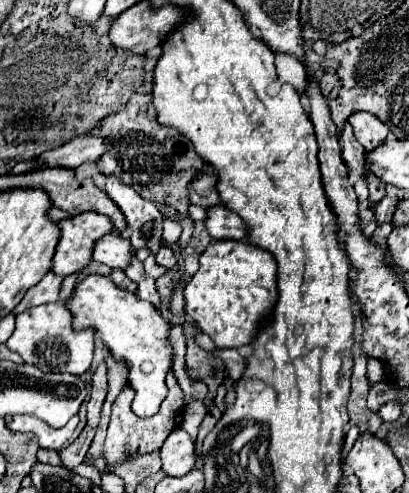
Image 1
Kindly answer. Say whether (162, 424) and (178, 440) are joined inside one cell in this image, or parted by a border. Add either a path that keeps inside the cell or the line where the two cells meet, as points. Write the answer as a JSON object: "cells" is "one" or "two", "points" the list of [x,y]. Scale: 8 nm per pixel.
{"cells":"two","points":[[159,452],[160,448],[163,446],[163,443],[166,441],[166,438],[176,428],[180,427]]}

